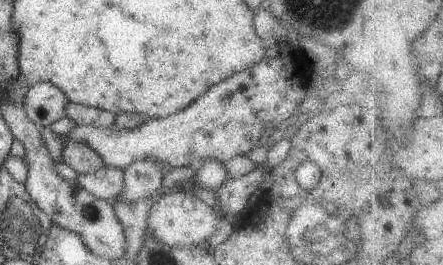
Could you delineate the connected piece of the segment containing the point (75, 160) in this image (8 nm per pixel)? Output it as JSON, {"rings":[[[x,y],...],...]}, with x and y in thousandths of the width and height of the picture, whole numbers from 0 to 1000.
{"rings":[[[165,528],[147,532],[138,592],[140,611],[174,657],[201,657],[237,623],[230,596],[201,547]]]}

